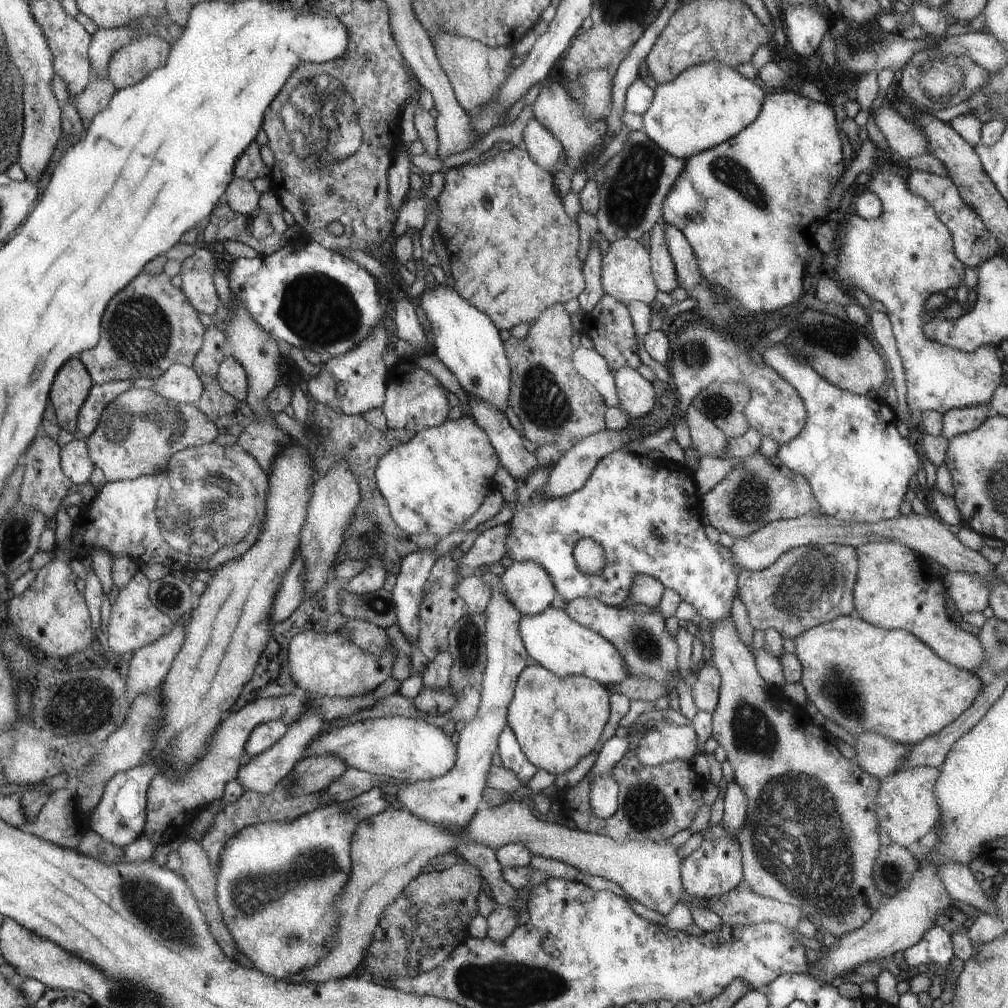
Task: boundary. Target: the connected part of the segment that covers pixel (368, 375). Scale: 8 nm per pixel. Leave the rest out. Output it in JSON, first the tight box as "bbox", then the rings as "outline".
{"bbox":[308,326,389,415],"outline":[[[376,326],[364,342],[354,346],[342,355],[333,356],[322,364],[320,374],[310,378],[308,392],[316,403],[340,409],[346,415],[364,415],[371,409],[380,409],[385,402],[389,371],[383,362],[383,356],[389,344],[386,328]]]}

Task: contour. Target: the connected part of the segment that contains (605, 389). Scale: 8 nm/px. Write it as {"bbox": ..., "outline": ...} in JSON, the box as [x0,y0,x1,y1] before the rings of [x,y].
{"bbox":[571,346,630,421],"outline":[[[582,346],[574,348],[574,354],[572,354],[571,358],[575,370],[587,382],[590,382],[599,394],[604,396],[606,404],[610,407],[618,408],[624,414],[624,418],[630,421],[628,412],[623,409],[620,403],[615,386],[614,372],[609,370],[608,362],[594,348],[587,350]]]}

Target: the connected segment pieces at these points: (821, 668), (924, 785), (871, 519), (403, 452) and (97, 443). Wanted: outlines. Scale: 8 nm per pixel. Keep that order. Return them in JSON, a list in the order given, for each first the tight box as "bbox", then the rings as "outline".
[{"bbox":[795,615,984,746],"outline":[[[855,615],[810,628],[795,642],[803,667],[800,684],[809,702],[856,738],[874,732],[914,746],[957,720],[984,686],[976,673],[944,661],[913,633],[884,629]]]},{"bbox":[877,767,941,848],"outline":[[[915,767],[898,770],[882,781],[877,796],[877,816],[881,829],[885,830],[894,843],[910,848],[918,840],[928,839],[941,819],[941,806],[936,796],[937,781],[941,772],[937,767]]]},{"bbox":[762,344,920,523],"outline":[[[766,344],[762,348],[762,358],[767,366],[776,370],[797,389],[809,410],[809,419],[801,435],[780,447],[777,456],[794,473],[807,478],[821,508],[826,510],[825,515],[848,523],[876,523],[898,517],[910,478],[918,472],[920,458],[908,438],[904,440],[898,434],[894,409],[878,395],[856,395],[829,384],[810,366],[798,362],[784,344]]]},{"bbox":[375,413,498,539],"outline":[[[464,413],[456,421],[446,420],[445,424],[419,431],[409,442],[384,454],[375,467],[375,480],[391,518],[401,530],[410,535],[430,533],[441,539],[450,535],[456,526],[464,524],[480,508],[486,492],[494,488],[492,476],[498,468],[498,458],[485,430]]]},{"bbox":[88,386,220,481],"outline":[[[150,386],[144,389],[130,388],[128,394],[122,394],[115,402],[112,402],[104,412],[98,431],[88,439],[93,460],[105,472],[108,481],[136,479],[143,475],[166,471],[169,460],[179,451],[213,442],[220,434],[217,425],[209,420],[196,405],[164,399]]]}]

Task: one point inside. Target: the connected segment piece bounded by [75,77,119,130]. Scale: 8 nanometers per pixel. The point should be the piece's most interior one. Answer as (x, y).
(101, 91)

